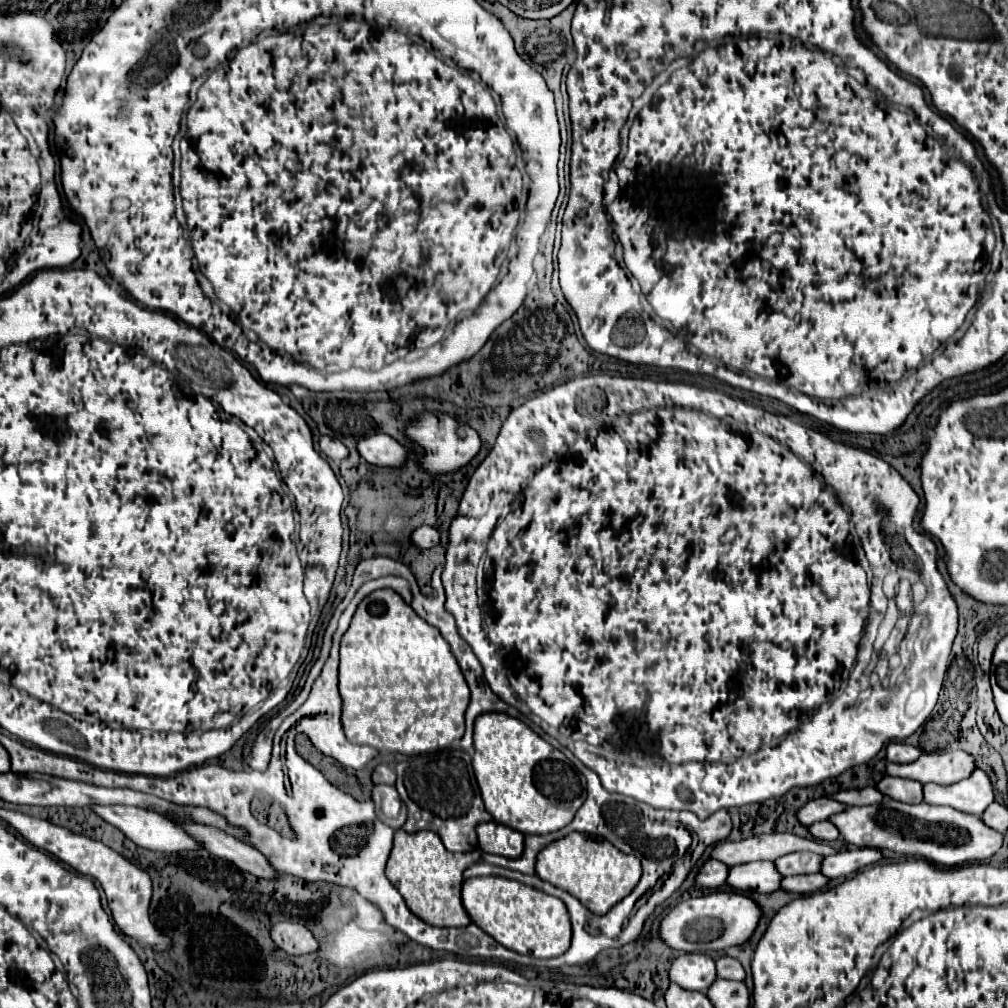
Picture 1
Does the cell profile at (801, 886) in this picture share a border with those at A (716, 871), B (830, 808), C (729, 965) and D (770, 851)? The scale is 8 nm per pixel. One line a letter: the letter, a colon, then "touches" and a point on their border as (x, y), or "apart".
A: apart
B: apart
C: apart
D: apart

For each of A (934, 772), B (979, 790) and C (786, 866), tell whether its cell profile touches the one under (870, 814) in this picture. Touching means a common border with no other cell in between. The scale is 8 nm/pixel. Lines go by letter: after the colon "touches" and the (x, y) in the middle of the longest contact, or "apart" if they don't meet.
A: apart
B: touches (951, 808)
C: apart

